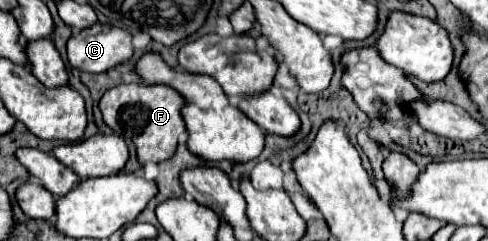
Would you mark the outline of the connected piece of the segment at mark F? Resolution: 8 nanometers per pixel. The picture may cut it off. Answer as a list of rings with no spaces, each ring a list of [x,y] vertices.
[[[115,85],[109,89],[101,101],[99,109],[103,113],[103,121],[127,141],[133,141],[137,147],[139,163],[145,165],[149,161],[161,163],[173,157],[177,151],[177,143],[181,133],[185,133],[185,121],[181,117],[181,109],[185,107],[185,99],[167,85]]]

